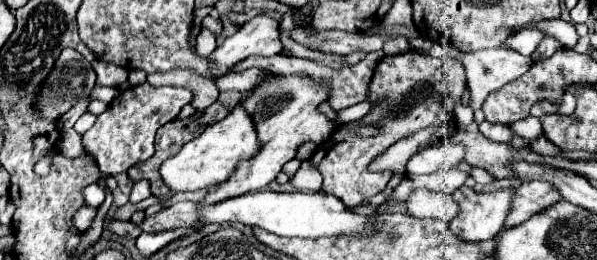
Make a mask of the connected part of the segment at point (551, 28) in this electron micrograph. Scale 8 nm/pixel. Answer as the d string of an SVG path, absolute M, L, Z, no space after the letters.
M562 19L556 21L542 21L540 25L524 25L524 29L538 29L542 31L546 37L554 37L562 47L574 47L578 41L576 29L572 23L566 23Z

